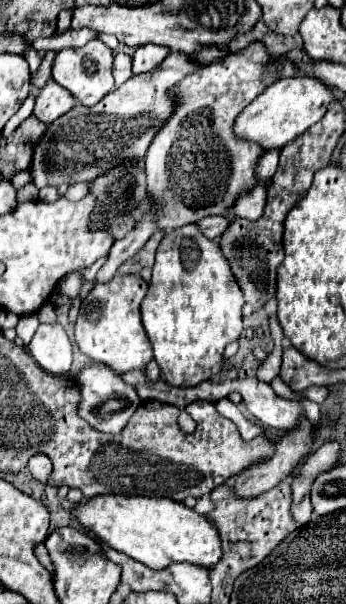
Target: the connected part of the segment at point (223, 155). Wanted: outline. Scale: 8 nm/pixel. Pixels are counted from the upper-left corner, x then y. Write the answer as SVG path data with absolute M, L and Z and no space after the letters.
M256 40L240 52L230 52L216 62L198 66L196 72L170 88L174 112L156 132L146 152L148 190L158 204L158 216L144 218L132 232L112 244L108 260L98 270L94 282L112 280L120 264L134 256L154 230L160 228L172 232L188 222L224 214L236 204L242 192L248 192L258 184L256 164L264 152L258 144L250 144L250 140L238 140L238 136L234 136L234 122L268 84L278 80L280 70L282 60L270 54L264 42Z

